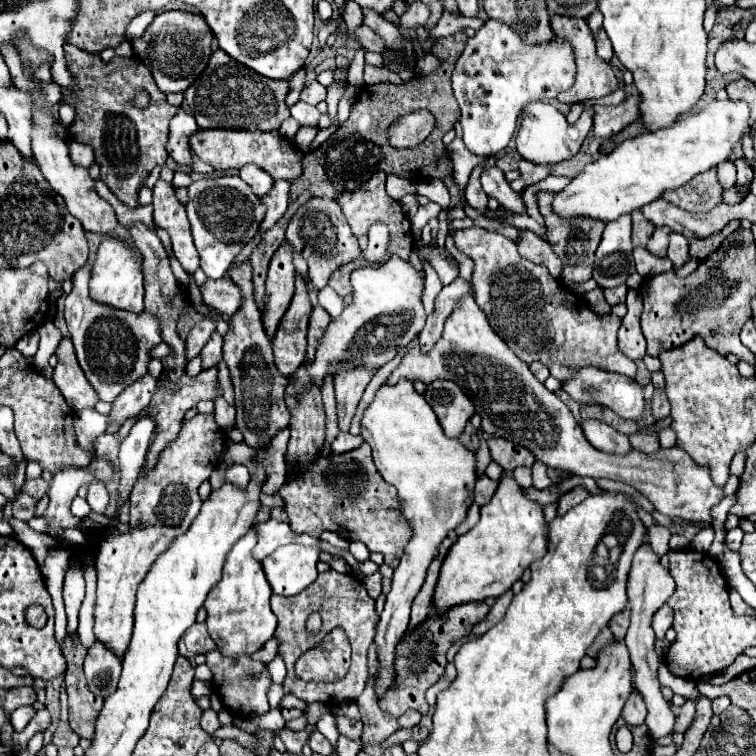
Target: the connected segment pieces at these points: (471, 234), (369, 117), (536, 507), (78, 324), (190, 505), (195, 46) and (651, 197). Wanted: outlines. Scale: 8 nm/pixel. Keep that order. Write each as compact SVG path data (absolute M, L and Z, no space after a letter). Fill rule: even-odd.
M472 226L472 228L464 228L464 230L456 230L452 238L454 238L456 248L462 254L470 256L474 262L472 286L474 286L474 298L476 298L478 306L488 316L492 330L510 346L510 350L520 360L524 360L526 364L530 364L534 360L544 362L548 366L550 374L560 382L570 380L584 366L594 366L600 370L624 374L628 378L636 376L636 364L632 360L628 360L616 344L616 332L622 324L622 320L618 316L594 314L580 296L568 292L566 286L560 280L552 278L544 266L538 266L538 264L522 258L518 254L518 244L498 232L490 232L490 230Z
M460 30L454 36L448 38L436 38L434 44L434 56L438 56L442 60L442 66L432 72L430 76L416 76L410 82L406 82L404 86L398 84L374 84L374 86L364 86L360 90L360 96L356 100L356 104L350 110L350 118L312 154L304 156L302 160L302 176L292 184L290 190L290 206L288 212L278 220L278 224L274 224L264 236L262 242L258 244L258 248L252 252L250 256L250 264L252 264L252 280L254 280L254 300L256 306L262 308L264 312L264 280L266 280L266 272L268 272L268 264L272 254L278 250L278 246L284 242L284 234L286 234L286 226L292 220L294 212L306 204L310 198L316 196L326 196L326 198L338 198L344 192L354 192L356 188L360 188L366 180L370 180L378 170L382 170L384 174L396 174L400 178L408 178L412 182L418 182L422 178L440 178L446 182L452 202L450 208L456 206L458 198L460 198L460 190L452 180L452 166L446 162L444 158L444 144L442 144L442 136L454 126L454 122L460 116L456 98L452 96L452 72L454 72L454 62L458 60L460 52L464 50L466 44L466 34ZM426 108L436 116L436 128L432 130L432 134L428 136L428 140L424 140L424 144L410 148L410 150L396 150L390 148L388 138L386 138L386 128L388 122L402 112L412 112L412 110L420 110Z
M504 476L498 484L498 490L494 494L494 498L480 508L480 522L468 530L466 534L458 536L458 540L452 544L448 556L444 558L442 570L440 570L440 578L434 590L434 604L440 608L450 608L462 602L472 602L472 600L486 600L486 598L496 598L504 592L510 590L510 586L522 576L522 572L536 560L540 560L540 556L544 556L544 552L548 550L548 524L544 520L544 506L530 500L522 486L514 480L514 476Z
M92 264L76 270L76 274L72 276L72 292L66 296L66 324L74 342L78 364L84 370L88 382L98 392L100 400L114 402L114 398L124 388L128 388L148 372L148 362L152 360L150 350L162 342L162 330L158 316L146 310L134 314L92 300L88 288L90 278Z
M196 414L192 420L182 424L178 438L160 452L156 466L132 488L130 494L130 532L120 536L106 536L100 544L96 558L98 588L94 606L94 634L96 640L106 648L124 656L132 626L134 626L134 604L138 584L144 580L148 568L158 560L160 554L168 550L168 544L176 536L182 536L190 528L192 520L200 512L198 488L210 478L212 470L220 462L228 436L214 422L212 414Z
M172 10L156 14L154 22L144 30L144 34L132 38L130 44L136 56L152 72L156 86L164 94L168 94L168 92L184 92L196 80L196 76L206 68L210 58L210 40L212 32L202 16L192 12Z
M714 100L696 114L686 114L672 126L624 140L610 154L588 164L562 192L554 196L554 212L564 218L592 216L604 222L630 214L654 202L668 188L680 188L700 172L730 160L734 146L748 132L748 102Z

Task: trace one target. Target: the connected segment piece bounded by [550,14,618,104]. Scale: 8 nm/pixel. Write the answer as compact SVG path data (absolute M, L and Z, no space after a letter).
M554 16L550 18L550 26L554 30L556 40L568 40L568 44L572 44L574 50L574 60L576 60L576 80L572 84L572 88L568 88L568 92L560 92L558 100L560 102L582 102L582 100L598 100L610 92L614 92L618 88L618 80L614 76L614 70L610 68L608 62L600 60L600 56L596 54L596 46L594 46L594 38L592 32L586 24L584 18L574 18L574 16Z

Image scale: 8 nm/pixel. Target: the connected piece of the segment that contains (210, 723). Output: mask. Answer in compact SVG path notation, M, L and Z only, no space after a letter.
M204 710L202 716L200 716L200 726L202 726L208 734L212 734L212 732L220 726L220 722L218 722L218 714L216 714L214 710Z

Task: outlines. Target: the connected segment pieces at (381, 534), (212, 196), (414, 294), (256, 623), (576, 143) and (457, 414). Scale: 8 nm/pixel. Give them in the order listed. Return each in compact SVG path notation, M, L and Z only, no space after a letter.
M362 444L346 454L318 456L310 468L288 472L282 488L276 492L284 500L284 510L290 518L290 528L298 534L306 532L320 538L322 532L334 530L344 540L360 540L370 552L382 552L384 562L394 568L394 560L404 554L412 530L398 510L396 490L378 474L370 444Z
M220 176L210 180L198 180L188 186L188 202L186 202L188 220L192 226L194 246L200 254L200 268L208 278L222 278L234 258L240 254L242 246L248 244L264 216L264 202L244 184L240 176Z
M390 256L384 264L380 266L374 266L374 268L358 268L352 272L350 276L350 282L352 282L352 288L354 288L354 300L352 304L348 304L344 308L344 312L334 318L324 334L324 340L320 344L320 348L316 350L316 358L312 364L306 364L306 366L300 366L298 372L294 372L292 376L296 378L296 390L294 392L302 392L306 390L310 384L316 384L320 388L322 384L322 378L326 372L332 372L336 374L336 368L338 364L348 364L348 366L368 366L368 368L380 368L384 366L386 362L390 362L400 348L408 346L420 332L420 328L424 326L426 322L426 314L424 314L424 308L422 308L422 302L420 302L420 296L422 296L422 290L424 290L424 278L422 274L418 274L412 264L404 262L402 258L398 256Z
M252 528L230 550L224 564L222 580L212 588L212 592L204 602L204 608L208 612L208 618L206 618L208 634L216 642L218 650L230 658L254 654L276 632L276 616L270 610L272 588L264 576L262 564L252 556L252 548L256 546L256 540L258 536L256 536L256 530Z
M532 100L532 104L524 106L522 112L522 124L516 134L516 148L522 158L534 162L534 164L558 164L562 160L568 160L580 150L582 140L592 128L592 112L594 106L584 106L584 112L578 120L578 124L568 124L566 116L552 104L542 100Z
M434 380L426 386L426 402L432 406L432 410L438 416L438 422L446 436L458 438L474 414L474 404L470 398L448 380Z

